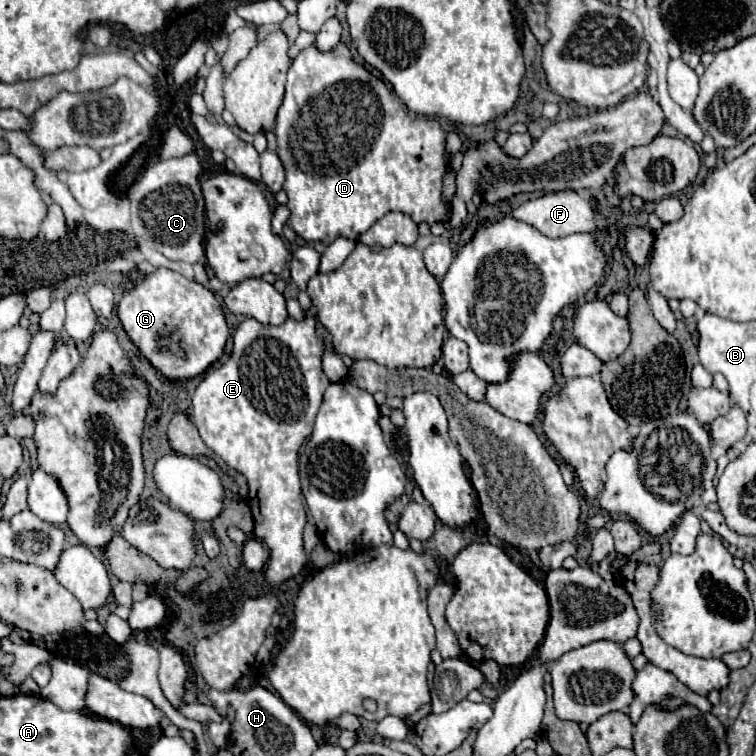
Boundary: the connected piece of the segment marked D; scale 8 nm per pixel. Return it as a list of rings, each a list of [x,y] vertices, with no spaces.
[[[312,44],[312,46],[308,46],[308,48],[304,48],[294,60],[292,60],[292,66],[290,66],[290,70],[288,70],[288,82],[286,82],[286,96],[284,96],[284,102],[282,102],[282,106],[280,106],[280,110],[278,110],[278,118],[276,118],[276,128],[274,128],[274,134],[276,134],[276,138],[278,138],[278,156],[280,156],[280,160],[282,160],[282,164],[284,164],[284,170],[286,170],[286,174],[290,176],[290,178],[296,178],[296,174],[298,174],[298,170],[300,172],[304,172],[306,174],[306,190],[288,190],[288,188],[292,188],[292,182],[290,182],[290,186],[286,186],[286,194],[288,194],[288,210],[290,210],[290,220],[288,220],[288,226],[290,228],[294,228],[294,232],[298,234],[298,236],[302,236],[304,240],[308,240],[308,242],[324,242],[324,244],[332,244],[336,238],[348,238],[348,240],[354,240],[360,232],[366,232],[374,222],[378,222],[380,218],[384,218],[388,212],[402,212],[402,214],[408,214],[416,224],[420,224],[420,222],[424,222],[424,224],[428,224],[428,226],[432,226],[434,222],[446,222],[448,218],[450,218],[450,204],[446,204],[444,202],[444,198],[442,198],[442,192],[444,192],[444,176],[446,174],[450,174],[452,172],[452,166],[450,166],[450,158],[448,158],[448,154],[446,154],[446,130],[440,126],[440,122],[436,120],[436,118],[426,118],[426,116],[416,116],[416,114],[412,114],[412,112],[408,112],[406,110],[406,106],[402,104],[402,100],[380,80],[380,78],[376,78],[374,74],[370,74],[362,64],[358,64],[358,62],[354,62],[354,58],[352,58],[352,54],[350,54],[350,48],[346,46],[346,44],[338,44],[336,48],[332,48],[332,50],[328,50],[328,52],[322,52],[322,50],[318,50],[316,48],[316,44]]]

